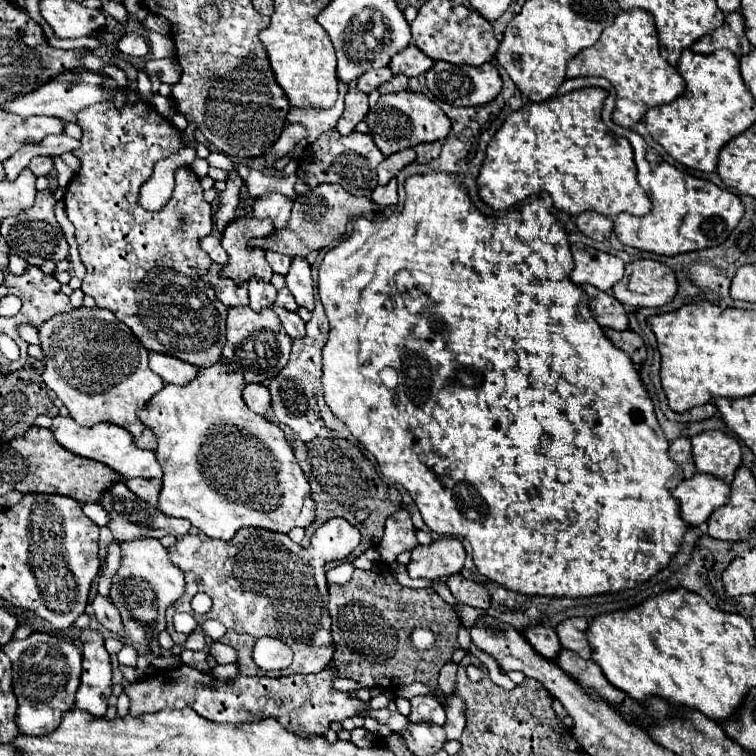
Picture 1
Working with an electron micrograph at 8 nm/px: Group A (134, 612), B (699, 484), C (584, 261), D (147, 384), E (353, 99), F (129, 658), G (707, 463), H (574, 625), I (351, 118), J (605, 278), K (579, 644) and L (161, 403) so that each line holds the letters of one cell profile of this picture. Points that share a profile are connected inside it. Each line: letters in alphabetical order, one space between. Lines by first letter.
A
B
C J
D
E I
F
G
H K
L

